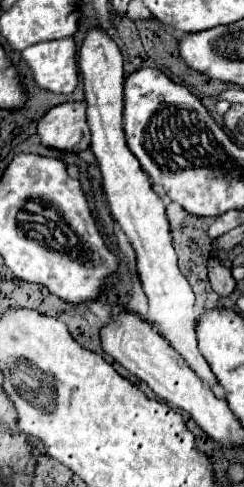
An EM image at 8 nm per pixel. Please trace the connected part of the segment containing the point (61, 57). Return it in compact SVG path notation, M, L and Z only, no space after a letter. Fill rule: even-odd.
M73 37L31 45L21 51L21 59L41 89L51 93L73 93L79 83Z

